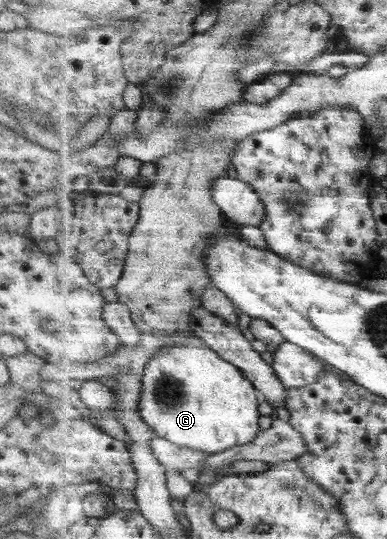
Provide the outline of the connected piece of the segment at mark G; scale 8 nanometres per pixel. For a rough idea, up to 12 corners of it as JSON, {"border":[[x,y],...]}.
{"border":[[199,337],[147,362],[153,432],[213,455],[262,431],[252,380]]}

